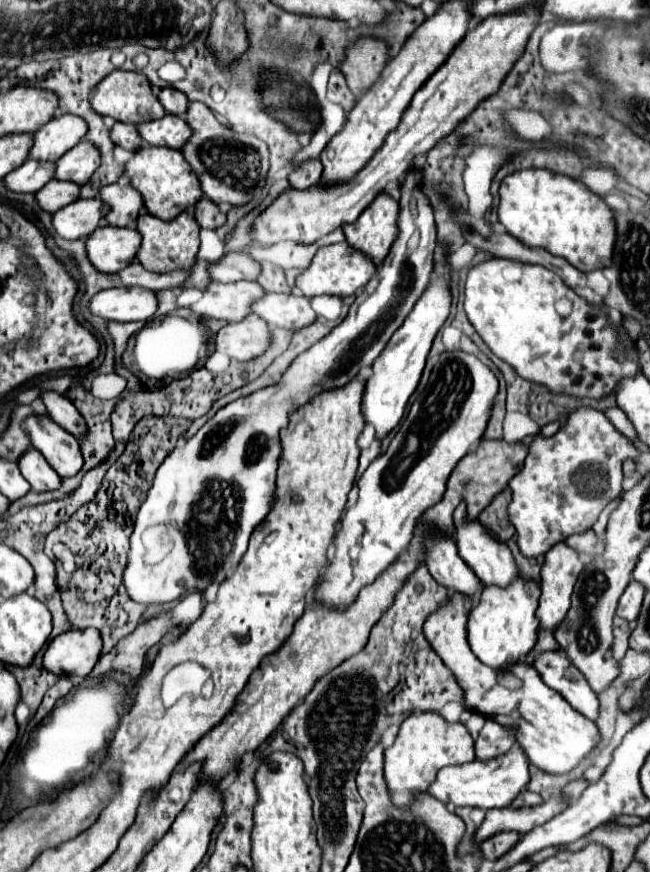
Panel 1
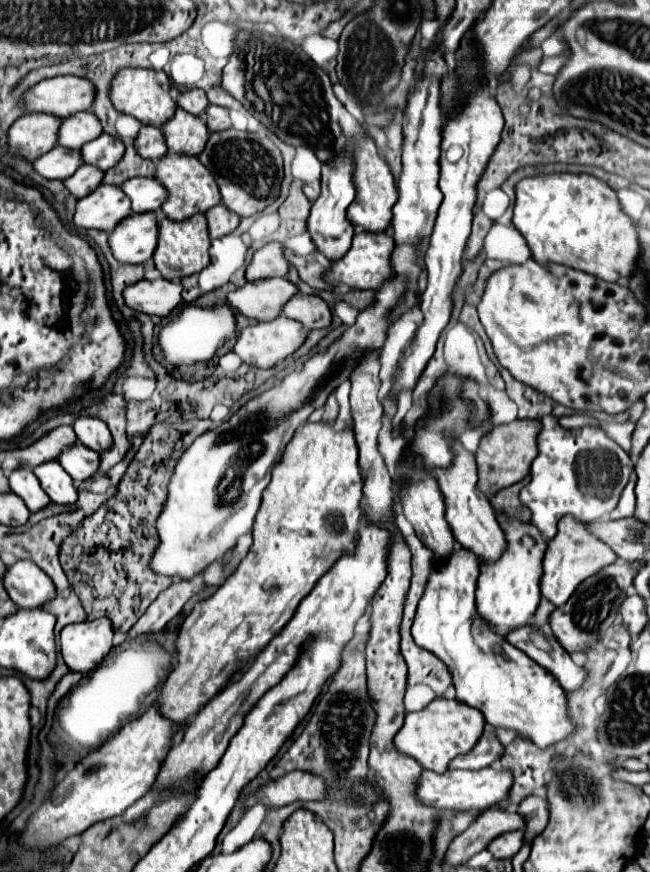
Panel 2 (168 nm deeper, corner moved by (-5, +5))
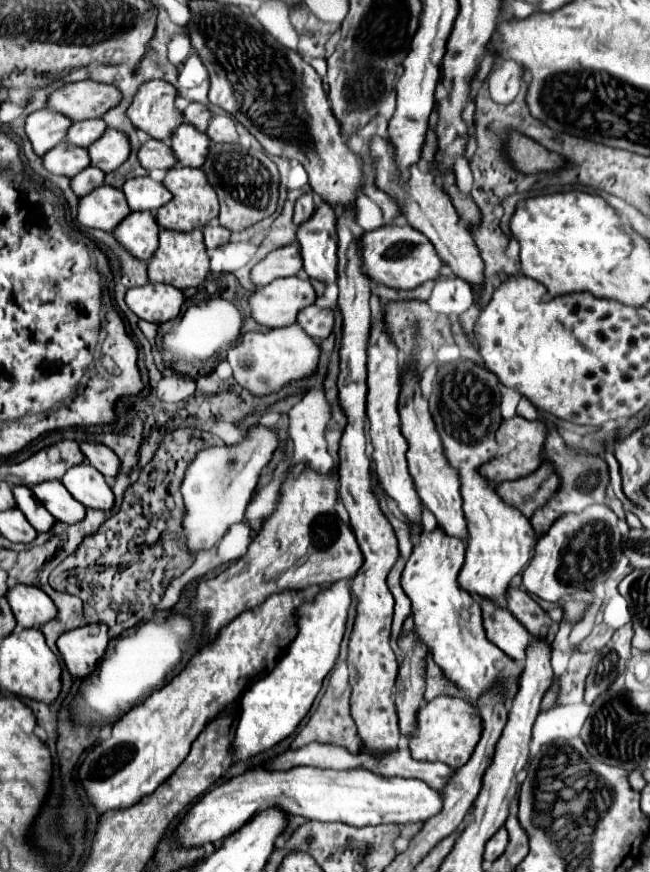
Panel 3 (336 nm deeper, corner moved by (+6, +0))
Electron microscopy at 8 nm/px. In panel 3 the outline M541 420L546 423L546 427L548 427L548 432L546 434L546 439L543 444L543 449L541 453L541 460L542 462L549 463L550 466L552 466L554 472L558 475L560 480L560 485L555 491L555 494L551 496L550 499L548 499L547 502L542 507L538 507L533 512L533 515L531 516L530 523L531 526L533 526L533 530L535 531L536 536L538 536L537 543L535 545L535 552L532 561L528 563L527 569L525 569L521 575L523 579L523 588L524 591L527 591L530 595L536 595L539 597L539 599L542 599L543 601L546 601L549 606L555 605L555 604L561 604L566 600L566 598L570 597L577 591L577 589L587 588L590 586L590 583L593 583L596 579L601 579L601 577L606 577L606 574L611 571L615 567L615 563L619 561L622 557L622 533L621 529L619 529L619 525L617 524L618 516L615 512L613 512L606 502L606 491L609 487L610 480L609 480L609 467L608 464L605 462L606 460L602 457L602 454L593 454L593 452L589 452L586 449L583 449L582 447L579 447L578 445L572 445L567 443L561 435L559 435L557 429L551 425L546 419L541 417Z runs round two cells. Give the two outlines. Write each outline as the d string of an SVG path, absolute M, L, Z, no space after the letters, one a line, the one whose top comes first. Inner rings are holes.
M543 417L541 420L548 427L541 460L552 466L559 477L560 485L555 494L542 507L538 507L531 516L530 523L536 536L545 535L554 521L562 515L581 513L592 505L604 504L606 502L605 494L610 484L609 467L607 467L608 464L602 454L593 454L593 452L589 452L578 445L567 443L551 423Z
M595 504L583 510L581 513L562 515L554 521L545 535L538 536L532 561L528 563L521 575L524 591L530 595L536 595L546 601L549 606L561 604L577 591L587 588L596 579L606 577L606 574L615 567L615 563L622 557L622 533L617 524L618 516L607 504Z

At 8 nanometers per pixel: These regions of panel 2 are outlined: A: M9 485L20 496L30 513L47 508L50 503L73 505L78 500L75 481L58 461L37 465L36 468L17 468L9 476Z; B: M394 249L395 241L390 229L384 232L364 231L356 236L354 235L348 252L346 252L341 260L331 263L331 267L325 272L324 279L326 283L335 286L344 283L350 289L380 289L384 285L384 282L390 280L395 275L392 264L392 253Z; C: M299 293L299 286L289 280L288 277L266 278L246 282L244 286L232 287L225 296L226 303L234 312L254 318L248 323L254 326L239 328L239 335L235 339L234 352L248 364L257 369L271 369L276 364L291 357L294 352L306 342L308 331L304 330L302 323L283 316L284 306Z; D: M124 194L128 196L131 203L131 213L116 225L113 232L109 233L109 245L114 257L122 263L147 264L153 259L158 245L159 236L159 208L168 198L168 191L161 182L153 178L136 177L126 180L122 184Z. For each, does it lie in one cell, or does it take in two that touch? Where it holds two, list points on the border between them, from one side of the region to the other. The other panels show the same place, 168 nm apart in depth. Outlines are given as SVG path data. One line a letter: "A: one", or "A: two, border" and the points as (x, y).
A: two, border (32, 469), (31, 471), (51, 502)
B: one
C: two, border (282, 315), (278, 315), (274, 319), (252, 322)
D: two, border (158, 212), (150, 210), (131, 213)

